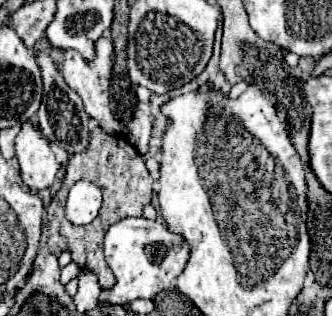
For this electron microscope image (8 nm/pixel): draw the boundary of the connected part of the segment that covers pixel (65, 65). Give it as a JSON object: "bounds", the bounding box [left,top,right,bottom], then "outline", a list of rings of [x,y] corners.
{"bounds":[60,36,120,134],"outline":[[[106,36],[98,38],[96,44],[94,44],[94,50],[96,50],[96,56],[94,56],[92,62],[82,60],[82,56],[78,52],[74,52],[74,50],[66,50],[64,52],[64,62],[60,66],[60,74],[64,76],[64,80],[68,82],[68,86],[82,98],[86,114],[90,118],[94,118],[104,132],[120,134],[120,122],[114,118],[114,114],[110,110],[110,94],[108,94],[108,88],[110,88],[110,72],[112,72],[112,64],[114,64],[112,40],[106,38]]]}

